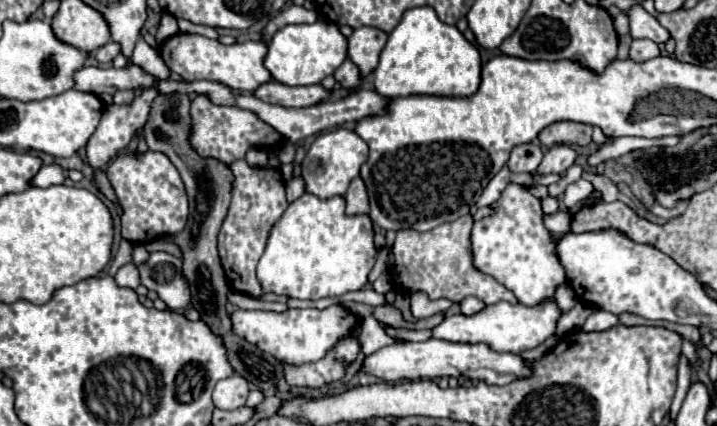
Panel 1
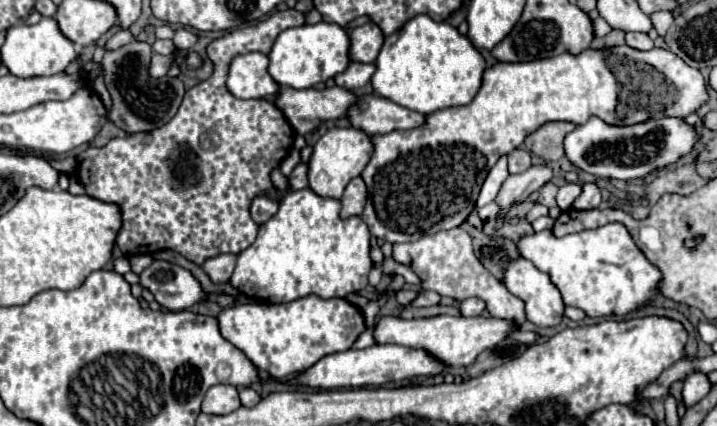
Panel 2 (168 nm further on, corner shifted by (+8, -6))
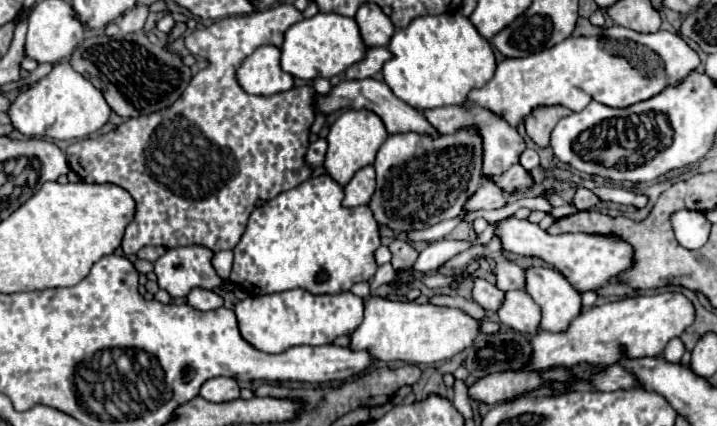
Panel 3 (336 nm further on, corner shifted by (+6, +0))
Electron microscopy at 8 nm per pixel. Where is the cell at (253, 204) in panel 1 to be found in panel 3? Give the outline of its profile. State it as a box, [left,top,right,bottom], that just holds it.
[67,3,315,255]

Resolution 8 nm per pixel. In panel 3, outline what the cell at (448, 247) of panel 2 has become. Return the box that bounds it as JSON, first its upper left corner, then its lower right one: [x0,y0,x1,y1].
[499,291,541,335]

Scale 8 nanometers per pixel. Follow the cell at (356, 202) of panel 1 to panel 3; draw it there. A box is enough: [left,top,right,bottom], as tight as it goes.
[345,165,375,207]

